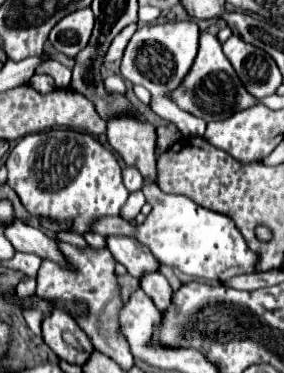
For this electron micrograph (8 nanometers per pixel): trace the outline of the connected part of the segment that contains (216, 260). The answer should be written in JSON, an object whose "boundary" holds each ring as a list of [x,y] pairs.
{"boundary":[[[144,178],[142,188],[146,202],[152,206],[152,212],[146,216],[142,224],[132,224],[124,218],[108,216],[94,222],[92,230],[102,236],[130,236],[142,242],[152,250],[152,254],[166,266],[178,268],[180,272],[204,280],[226,282],[234,276],[254,274],[258,270],[258,254],[252,252],[232,218],[226,214],[212,212],[208,208],[198,206],[186,196],[178,194],[164,194],[152,180]]]}

